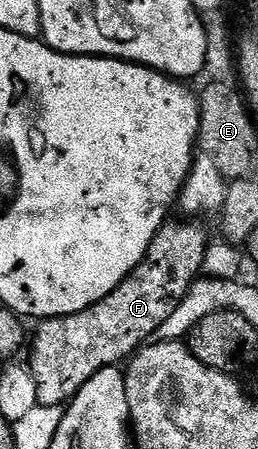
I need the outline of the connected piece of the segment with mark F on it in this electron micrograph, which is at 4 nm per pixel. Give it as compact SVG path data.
M174 220L166 221L165 225L161 227L161 230L151 240L151 244L147 248L145 258L141 263L136 266L133 271L130 272L123 281L114 288L114 290L108 294L103 300L99 300L95 305L88 306L83 312L75 312L74 314L68 314L65 318L46 318L40 323L41 326L37 330L37 335L32 335L31 346L33 342L33 355L27 359L27 365L33 372L33 379L35 380L35 388L37 389L37 400L40 405L43 406L61 406L62 404L68 403L77 394L78 388L83 384L87 384L87 380L91 380L91 376L95 376L95 372L99 372L103 368L108 366L117 366L118 364L124 363L126 360L133 357L142 346L146 345L152 339L154 332L159 328L161 324L175 310L176 306L183 300L185 294L191 288L193 282L195 282L199 275L204 271L205 268L205 253L209 247L211 241L211 235L204 230L200 225L202 224L197 220L181 220L185 222L173 222Z

